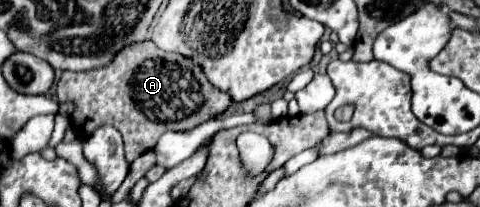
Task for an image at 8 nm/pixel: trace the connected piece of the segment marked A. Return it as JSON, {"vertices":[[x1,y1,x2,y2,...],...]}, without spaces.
{"vertices":[[151,41,133,43,133,45,125,47,121,53,115,55,115,59,107,67,85,71,85,73,65,71,57,83,57,97,59,97,59,103,75,105,75,109,71,113,71,121,73,121,75,129,85,129,85,123,117,127,123,133,125,153,127,153,129,163,133,159,137,159,139,155,143,155,145,151,151,151,163,133,189,131,189,129,197,127,199,123,205,123,205,121,221,115,231,105,231,97,227,93,217,91,207,81,201,67,197,67,191,59,187,59,179,53,161,51]]}

